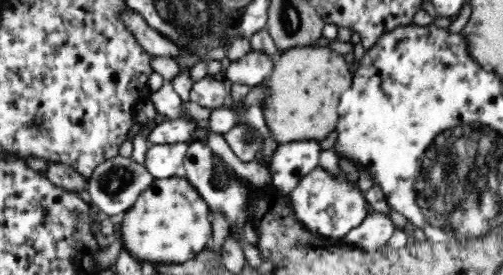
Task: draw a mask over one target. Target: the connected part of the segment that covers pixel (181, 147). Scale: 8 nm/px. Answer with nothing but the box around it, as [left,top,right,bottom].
[144,142,188,180]

